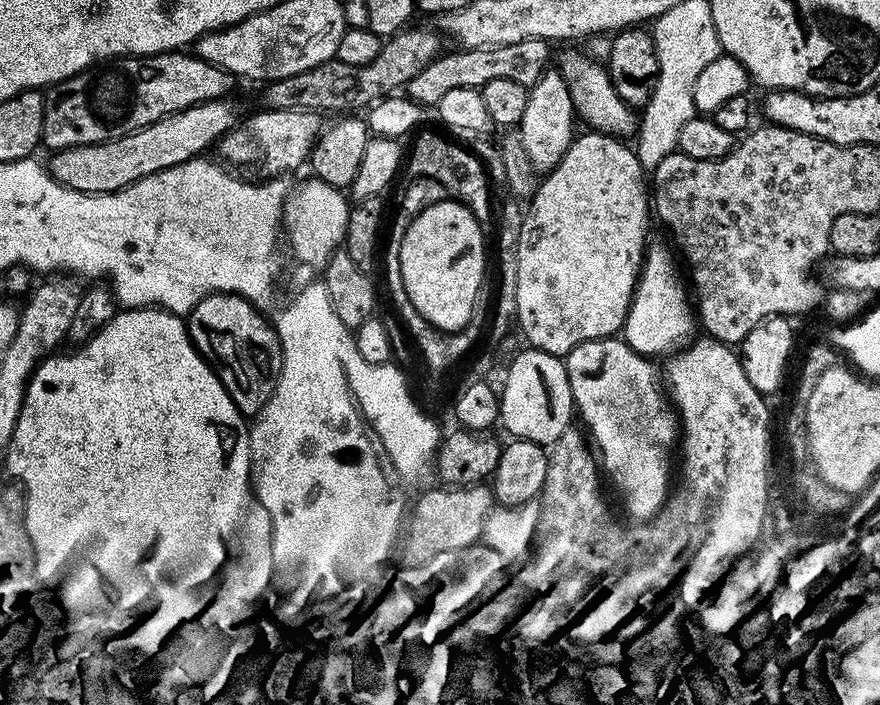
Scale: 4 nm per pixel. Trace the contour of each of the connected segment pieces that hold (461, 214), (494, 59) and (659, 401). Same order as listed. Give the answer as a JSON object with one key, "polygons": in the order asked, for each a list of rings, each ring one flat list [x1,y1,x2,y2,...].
{"polygons":[[[449,198,422,210,399,237,400,273,410,302,422,318,447,332,473,323,476,295,484,284,484,231,466,205]],[[523,40,522,42,510,42,510,46,494,46,493,48,461,48,456,52,445,51,426,70,418,73,406,86,407,95,411,96,421,106,434,106,449,90,466,90,486,86,486,82,494,82,494,78,510,78,510,82,518,82,522,87,529,89,534,82,538,82,540,73,545,71,548,60,547,40]],[[622,338,587,340,569,350,564,360,570,378,572,403,579,419,580,416,584,419,583,427,598,453,603,475,607,483,609,480,616,487,625,510,629,512,627,515,636,522,658,514,664,505,674,476,674,449,678,444,678,417,666,399,661,373,652,364,649,357,641,356]]]}

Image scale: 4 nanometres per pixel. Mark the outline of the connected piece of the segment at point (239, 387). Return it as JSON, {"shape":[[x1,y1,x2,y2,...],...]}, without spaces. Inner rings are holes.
{"shape":[[216,292,213,296,202,298,187,313,188,336,192,345,200,352,200,357,216,371,226,394,245,418,254,418,270,402,276,392,276,381,280,379,280,368,284,365,284,351,280,348,280,333,268,325,265,313,249,300,235,296,232,292]]}

